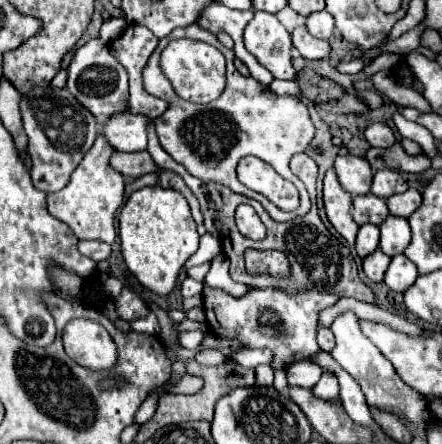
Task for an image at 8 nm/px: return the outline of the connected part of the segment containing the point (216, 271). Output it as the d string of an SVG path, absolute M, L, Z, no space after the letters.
M219 254L211 262L211 268L206 275L203 284L205 287L221 288L234 297L245 295L250 287L231 280L229 275L230 262L224 254Z

